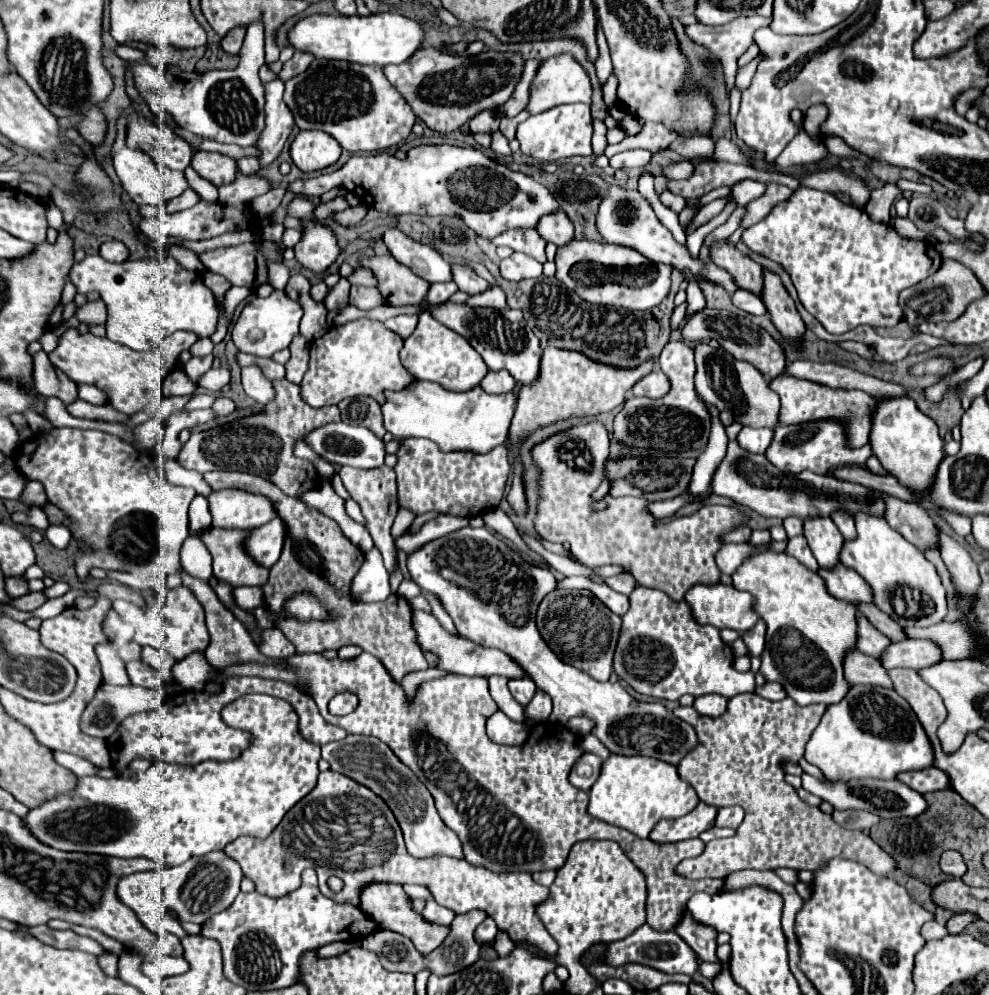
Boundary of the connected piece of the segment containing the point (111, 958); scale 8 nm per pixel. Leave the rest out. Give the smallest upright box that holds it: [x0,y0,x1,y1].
[98,951,118,977]

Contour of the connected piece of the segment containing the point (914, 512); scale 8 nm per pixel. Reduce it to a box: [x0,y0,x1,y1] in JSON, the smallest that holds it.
[884,494,940,552]

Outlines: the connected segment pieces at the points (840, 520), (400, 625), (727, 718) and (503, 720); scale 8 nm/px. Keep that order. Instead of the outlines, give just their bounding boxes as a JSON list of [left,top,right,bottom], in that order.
[[832,512,856,540],[204,472,428,684],[674,694,898,878],[488,710,528,746]]

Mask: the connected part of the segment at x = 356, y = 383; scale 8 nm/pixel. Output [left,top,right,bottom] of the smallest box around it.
[300,318,414,408]

